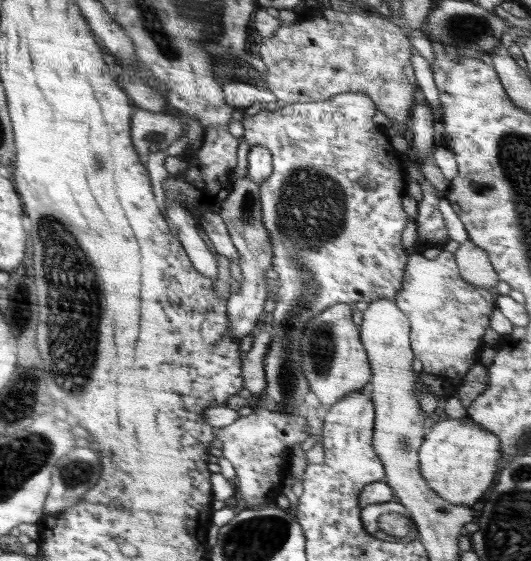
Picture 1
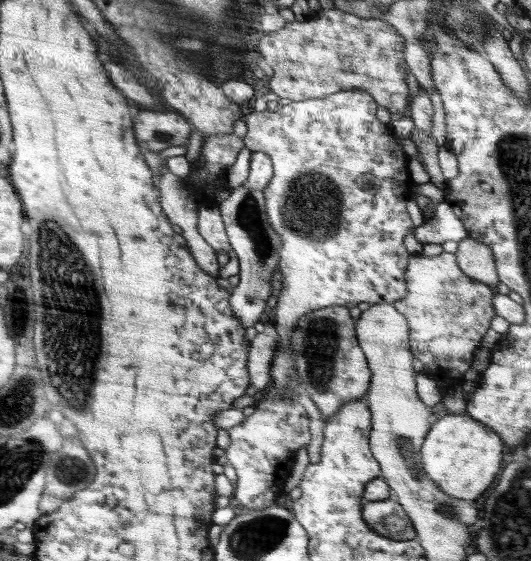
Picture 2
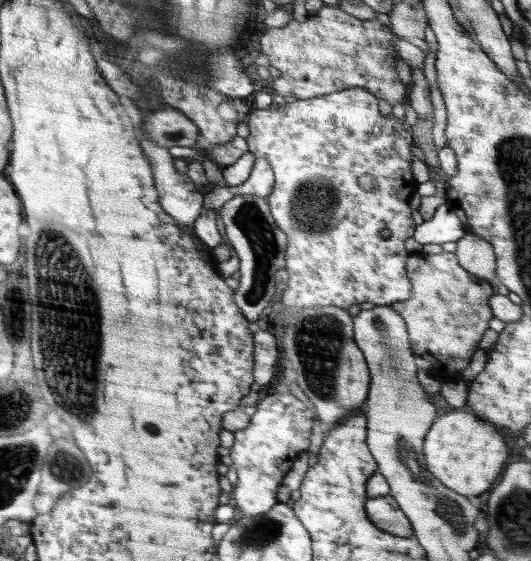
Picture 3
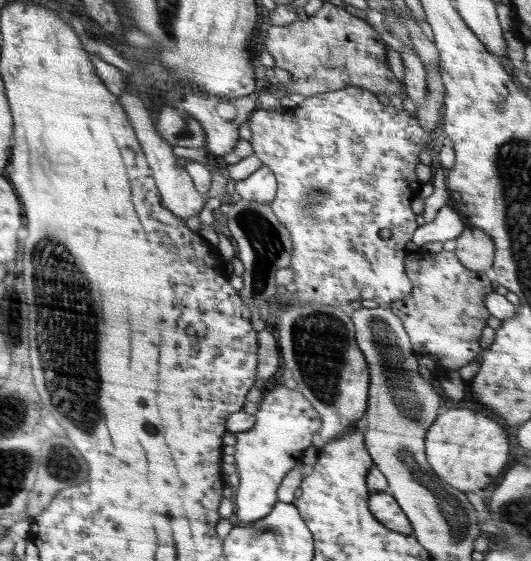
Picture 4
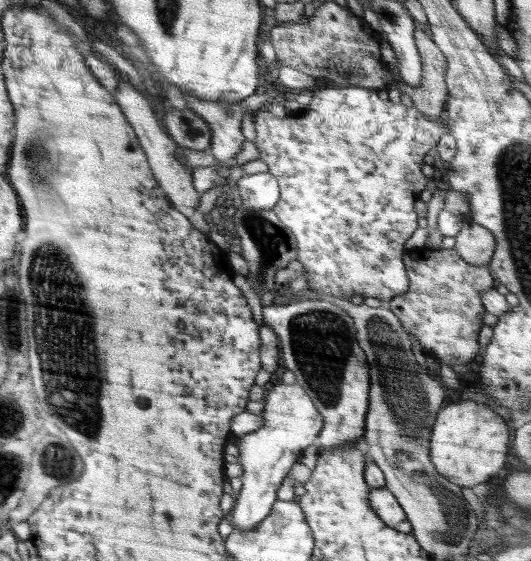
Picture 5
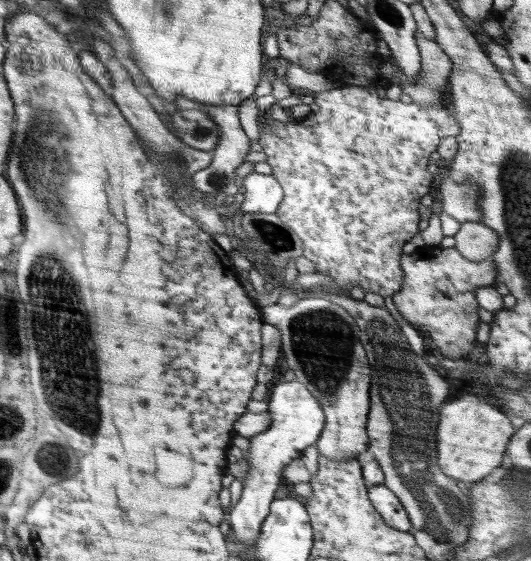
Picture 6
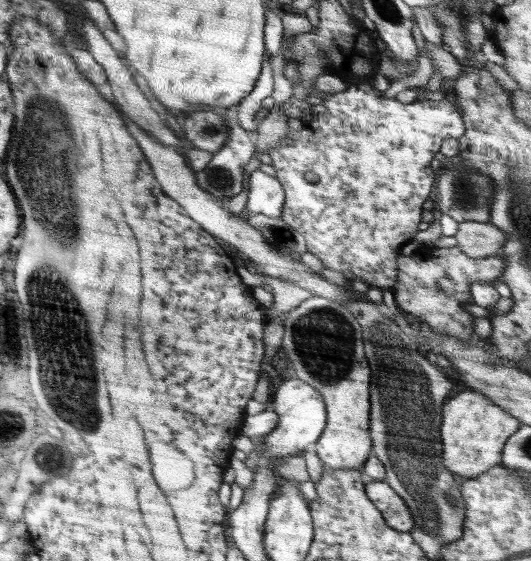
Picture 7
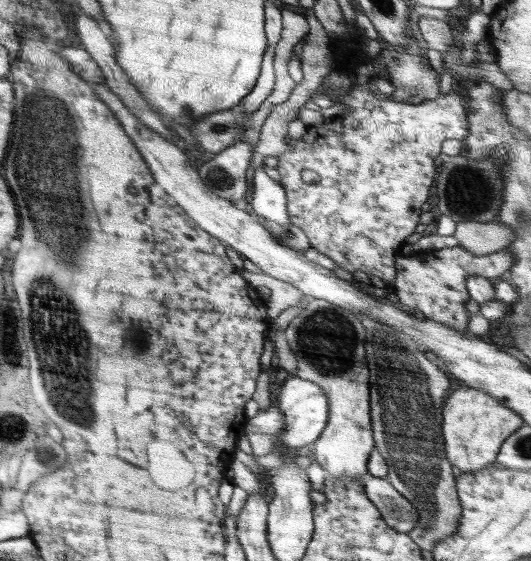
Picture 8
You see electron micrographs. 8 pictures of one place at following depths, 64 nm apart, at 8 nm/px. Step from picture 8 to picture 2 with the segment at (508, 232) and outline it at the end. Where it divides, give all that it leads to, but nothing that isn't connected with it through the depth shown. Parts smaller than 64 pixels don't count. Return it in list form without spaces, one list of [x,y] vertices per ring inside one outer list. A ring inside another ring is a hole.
[[[466,236],[458,242],[455,257],[459,268],[471,279],[490,286],[499,284],[494,255],[488,245]]]

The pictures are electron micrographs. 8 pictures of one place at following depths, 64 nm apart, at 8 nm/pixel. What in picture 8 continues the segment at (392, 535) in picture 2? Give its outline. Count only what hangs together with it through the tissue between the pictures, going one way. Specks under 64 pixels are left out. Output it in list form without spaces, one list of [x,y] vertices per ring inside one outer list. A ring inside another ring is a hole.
[[[368,476],[363,480],[363,488],[389,528],[406,534],[415,528],[419,522],[416,507],[392,487],[388,479]]]

